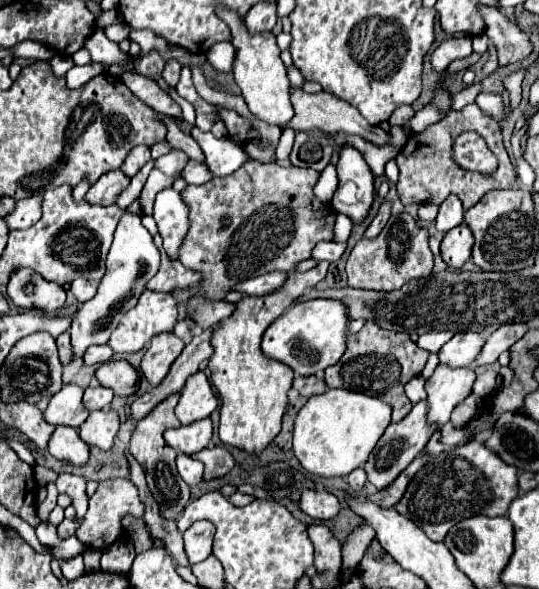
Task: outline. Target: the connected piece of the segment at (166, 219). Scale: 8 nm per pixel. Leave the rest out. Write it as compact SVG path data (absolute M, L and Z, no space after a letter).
M167 188L157 194L155 198L155 212L153 218L159 226L159 234L163 238L163 248L169 258L179 256L179 246L189 230L187 220L187 204L181 200L179 192Z

